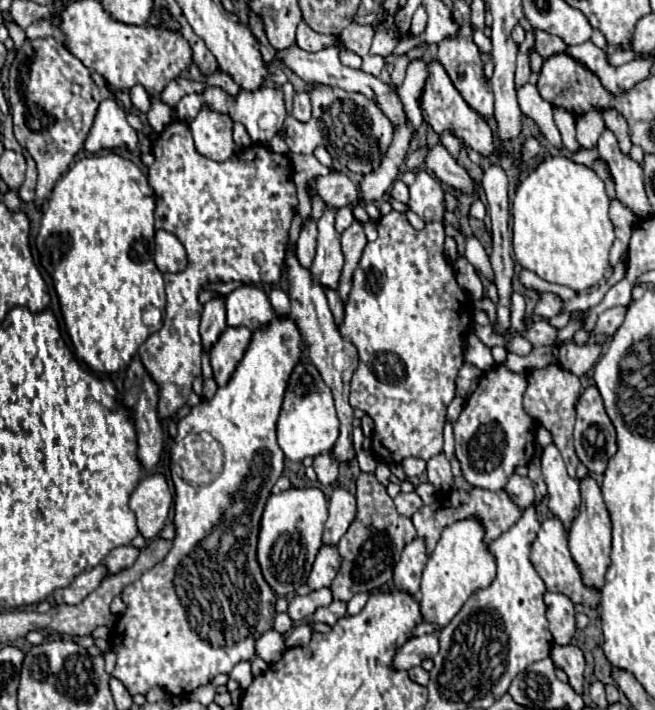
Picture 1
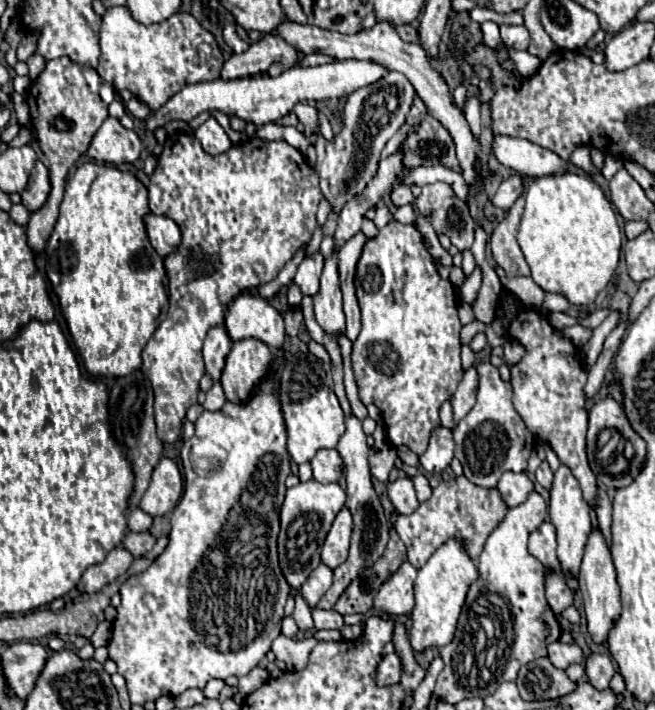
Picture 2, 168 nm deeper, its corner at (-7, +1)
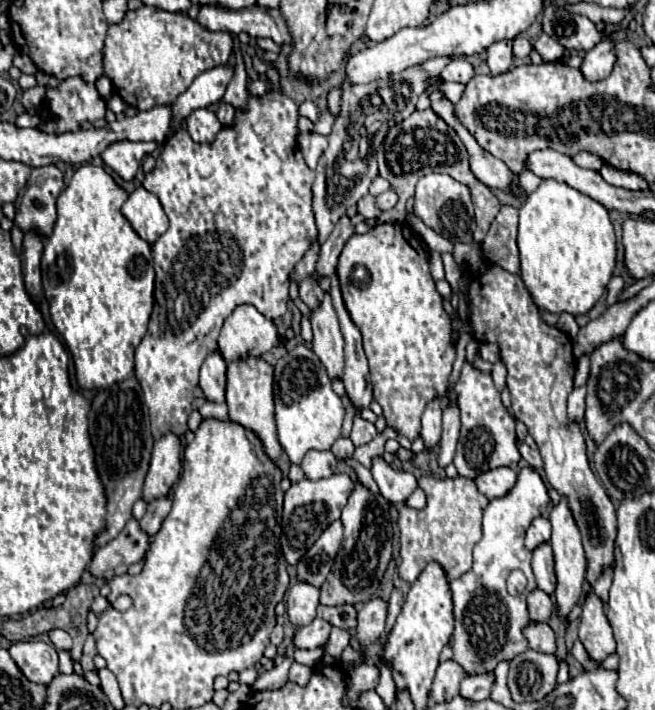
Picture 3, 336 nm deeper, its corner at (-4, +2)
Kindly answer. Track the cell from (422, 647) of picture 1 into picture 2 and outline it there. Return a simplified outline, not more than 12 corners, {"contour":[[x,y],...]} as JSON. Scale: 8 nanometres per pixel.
{"contour":[[397,651],[381,659],[377,683],[395,685],[401,679],[401,657]]}

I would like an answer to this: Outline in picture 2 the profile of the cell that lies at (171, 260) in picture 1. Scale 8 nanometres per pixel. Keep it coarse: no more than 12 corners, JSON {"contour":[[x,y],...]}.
{"contour":[[149,213],[147,235],[165,259],[181,245],[181,231],[169,217]]}

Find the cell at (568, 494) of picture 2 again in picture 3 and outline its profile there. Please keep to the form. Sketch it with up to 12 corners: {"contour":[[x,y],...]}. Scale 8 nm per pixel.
{"contour":[[566,498],[552,510],[556,614],[582,596],[586,558]]}

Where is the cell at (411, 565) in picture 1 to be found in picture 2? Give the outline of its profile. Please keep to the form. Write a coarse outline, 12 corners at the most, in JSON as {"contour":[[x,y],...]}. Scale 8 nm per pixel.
{"contour":[[405,561],[381,587],[373,607],[391,617],[415,607],[417,567]]}

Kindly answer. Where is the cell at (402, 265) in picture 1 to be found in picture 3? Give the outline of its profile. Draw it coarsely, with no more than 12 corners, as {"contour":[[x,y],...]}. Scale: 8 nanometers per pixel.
{"contour":[[408,226],[338,258],[386,424],[420,434],[456,358]]}

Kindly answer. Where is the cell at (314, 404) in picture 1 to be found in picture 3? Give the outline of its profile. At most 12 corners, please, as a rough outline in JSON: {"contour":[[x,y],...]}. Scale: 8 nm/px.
{"contour":[[304,344],[274,366],[280,446],[292,464],[330,450],[344,404]]}

